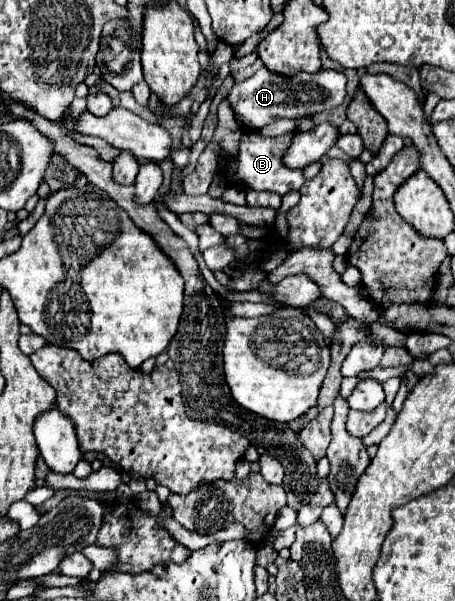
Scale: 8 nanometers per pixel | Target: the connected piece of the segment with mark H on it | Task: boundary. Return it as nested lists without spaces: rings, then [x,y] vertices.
[[[262,67],[246,81],[236,83],[228,93],[228,101],[236,117],[244,121],[246,129],[262,129],[274,119],[298,119],[342,105],[346,97],[346,81],[346,75],[336,69],[320,69],[316,73],[300,71],[300,75],[292,75],[292,79],[288,79]]]

